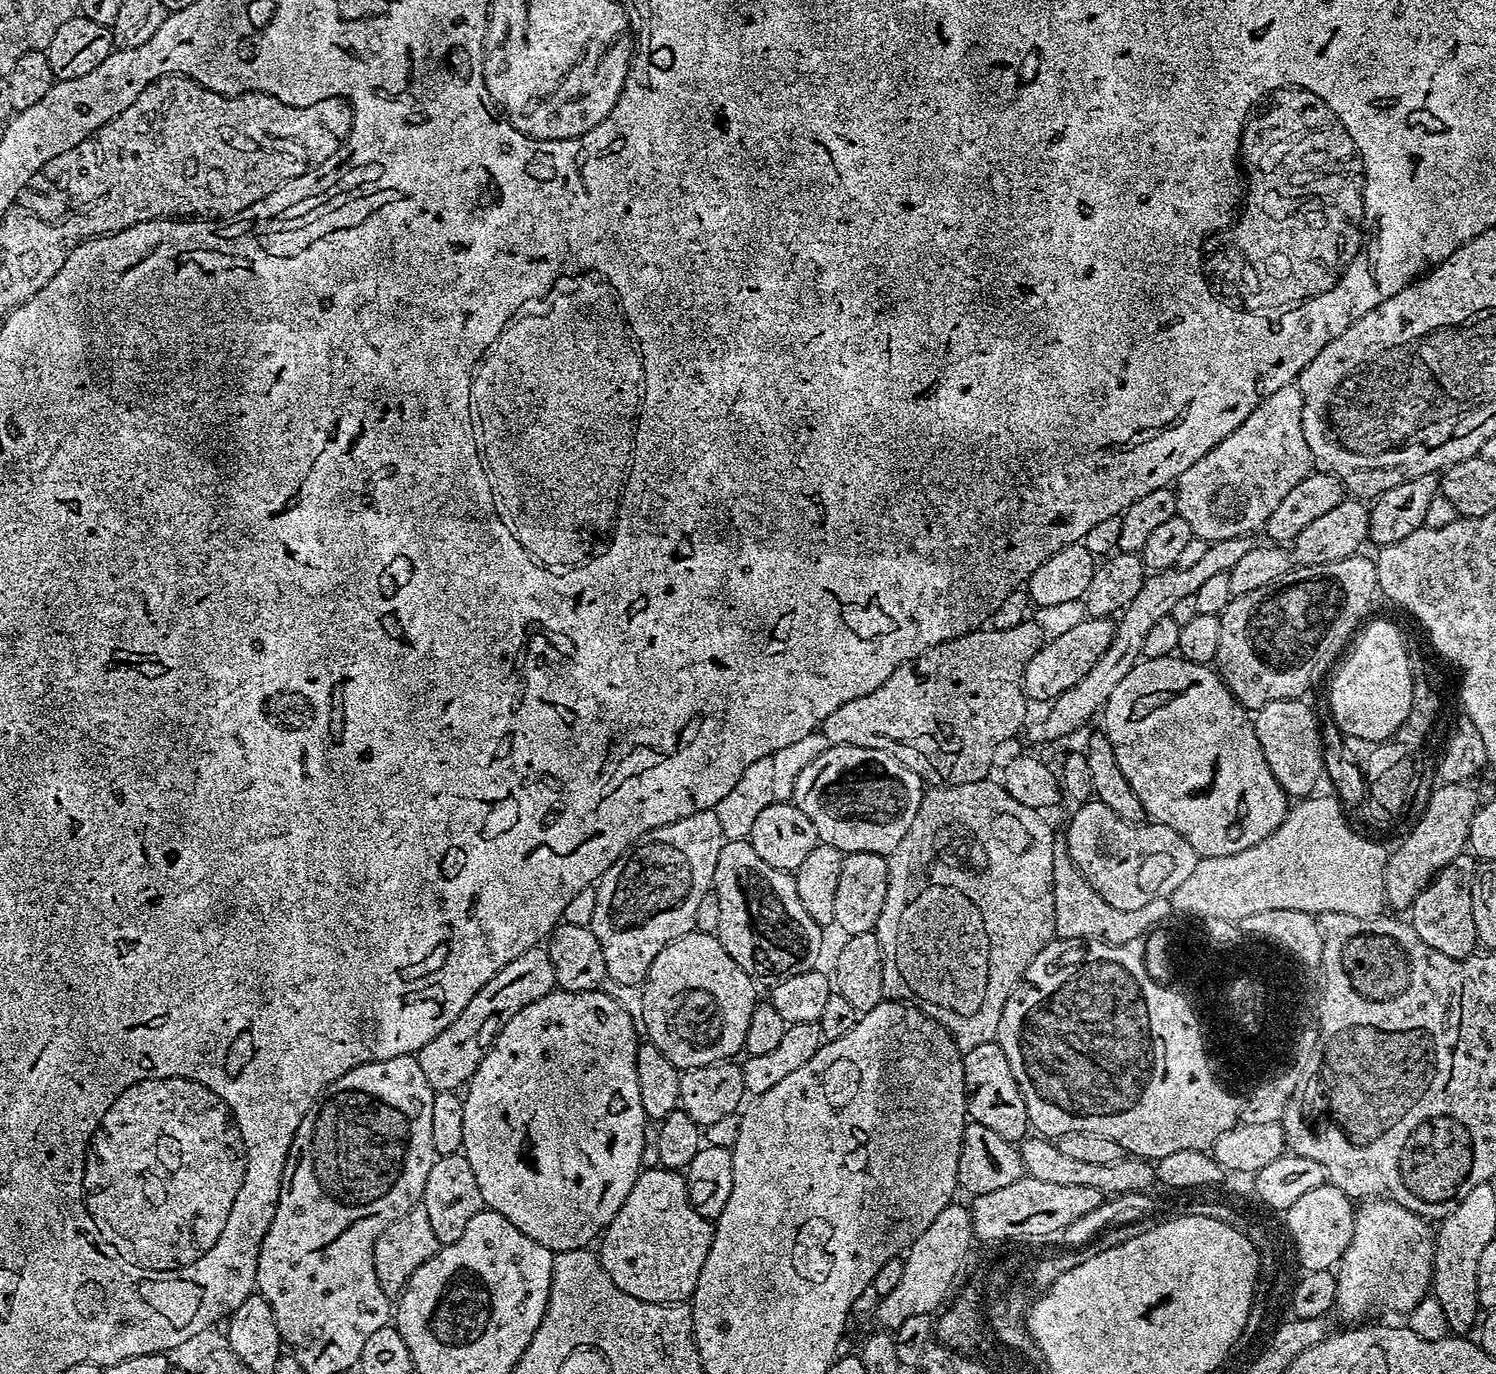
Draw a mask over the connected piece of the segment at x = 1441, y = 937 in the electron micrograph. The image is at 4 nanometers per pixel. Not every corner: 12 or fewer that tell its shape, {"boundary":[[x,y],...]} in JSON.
{"boundary":[[1461,854],[1410,906],[1426,946],[1464,960],[1478,948],[1477,861]]}

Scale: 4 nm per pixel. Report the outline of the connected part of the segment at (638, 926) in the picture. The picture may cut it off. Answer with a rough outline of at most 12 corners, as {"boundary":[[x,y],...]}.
{"boundary":[[715,811],[642,834],[601,874],[604,971],[643,985],[694,931],[721,843]]}

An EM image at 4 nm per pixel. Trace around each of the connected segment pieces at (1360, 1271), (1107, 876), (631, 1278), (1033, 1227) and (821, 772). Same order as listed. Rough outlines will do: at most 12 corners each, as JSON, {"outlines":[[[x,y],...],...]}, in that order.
{"outlines":[[[1389,1200],[1355,1209],[1335,1315],[1407,1314],[1429,1295],[1436,1233]],[[1088,799],[1062,833],[1102,902],[1171,898],[1198,859],[1155,822]],[[645,1167],[599,1237],[618,1290],[691,1301],[714,1224]],[[1025,1175],[971,1201],[982,1242],[1040,1240],[1105,1193]],[[833,744],[791,803],[842,854],[887,857],[922,781],[882,750]]]}

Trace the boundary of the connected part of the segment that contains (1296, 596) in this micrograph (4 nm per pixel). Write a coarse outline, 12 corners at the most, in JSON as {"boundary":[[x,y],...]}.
{"boundary":[[1357,554],[1233,596],[1215,671],[1246,710],[1303,697],[1377,595]]}

